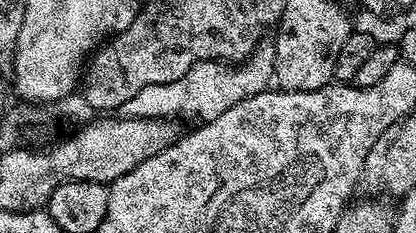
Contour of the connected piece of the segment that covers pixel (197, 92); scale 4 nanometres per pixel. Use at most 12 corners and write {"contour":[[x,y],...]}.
{"contour":[[265,40],[232,68],[196,62],[179,80],[147,84],[127,118],[202,114],[208,120],[270,89]]}

